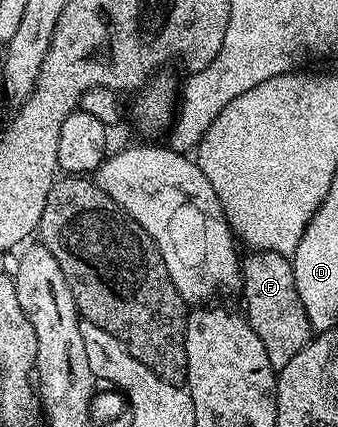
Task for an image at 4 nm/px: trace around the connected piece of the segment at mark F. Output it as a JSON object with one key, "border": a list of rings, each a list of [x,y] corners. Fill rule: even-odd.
{"border":[[[257,250],[248,255],[242,259],[241,293],[247,304],[245,317],[253,332],[261,336],[265,356],[269,356],[269,364],[278,372],[311,341],[313,331],[298,296],[292,259],[272,250]]]}

